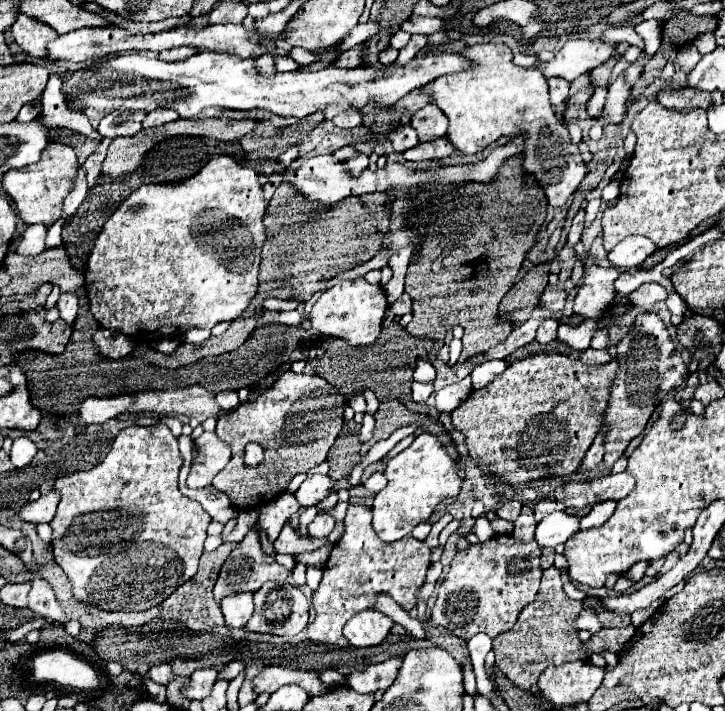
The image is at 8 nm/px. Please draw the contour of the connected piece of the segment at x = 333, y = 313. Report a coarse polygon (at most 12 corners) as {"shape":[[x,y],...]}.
{"shape":[[340,281],[312,309],[314,331],[372,345],[386,291]]}

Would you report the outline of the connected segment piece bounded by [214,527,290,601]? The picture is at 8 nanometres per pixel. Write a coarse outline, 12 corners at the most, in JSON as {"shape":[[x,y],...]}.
{"shape":[[260,529],[232,549],[214,585],[216,601],[254,593],[290,571],[262,551]]}

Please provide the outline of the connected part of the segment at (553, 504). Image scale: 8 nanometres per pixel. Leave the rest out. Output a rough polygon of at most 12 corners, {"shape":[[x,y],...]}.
{"shape":[[538,499],[534,509],[536,523],[544,515],[566,509],[564,503],[554,499]]}

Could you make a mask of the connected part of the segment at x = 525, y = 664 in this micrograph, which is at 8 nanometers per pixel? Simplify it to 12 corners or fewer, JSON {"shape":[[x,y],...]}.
{"shape":[[560,571],[494,639],[496,667],[520,689],[548,665],[618,653],[636,633],[602,629],[582,649],[580,601]]}

